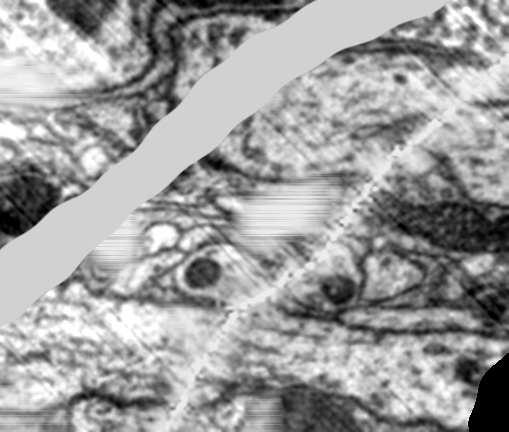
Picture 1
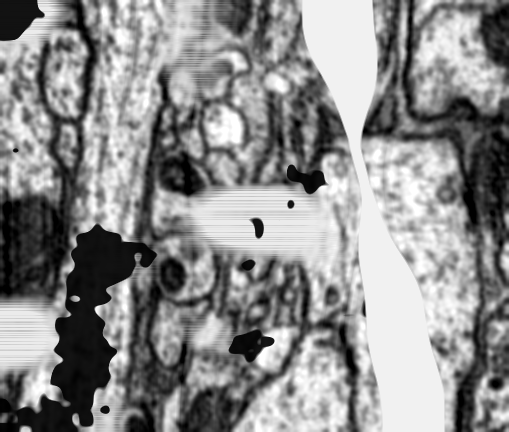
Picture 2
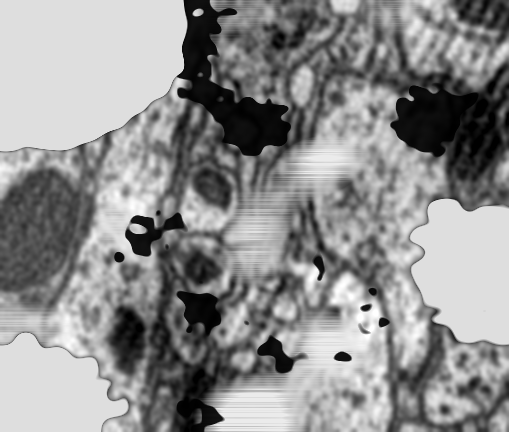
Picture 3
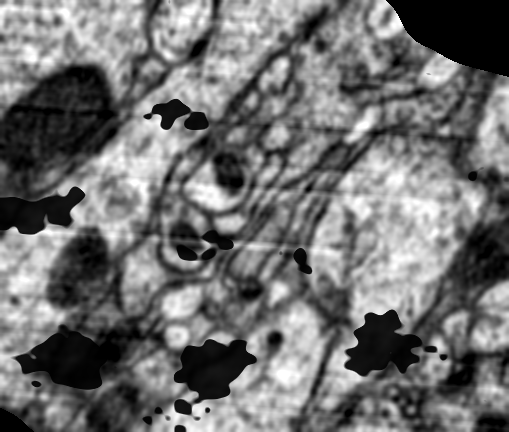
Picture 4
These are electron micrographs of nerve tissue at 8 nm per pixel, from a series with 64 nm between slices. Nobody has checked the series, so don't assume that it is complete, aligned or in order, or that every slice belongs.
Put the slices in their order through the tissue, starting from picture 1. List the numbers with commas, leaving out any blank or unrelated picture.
1, 2, 3, 4

